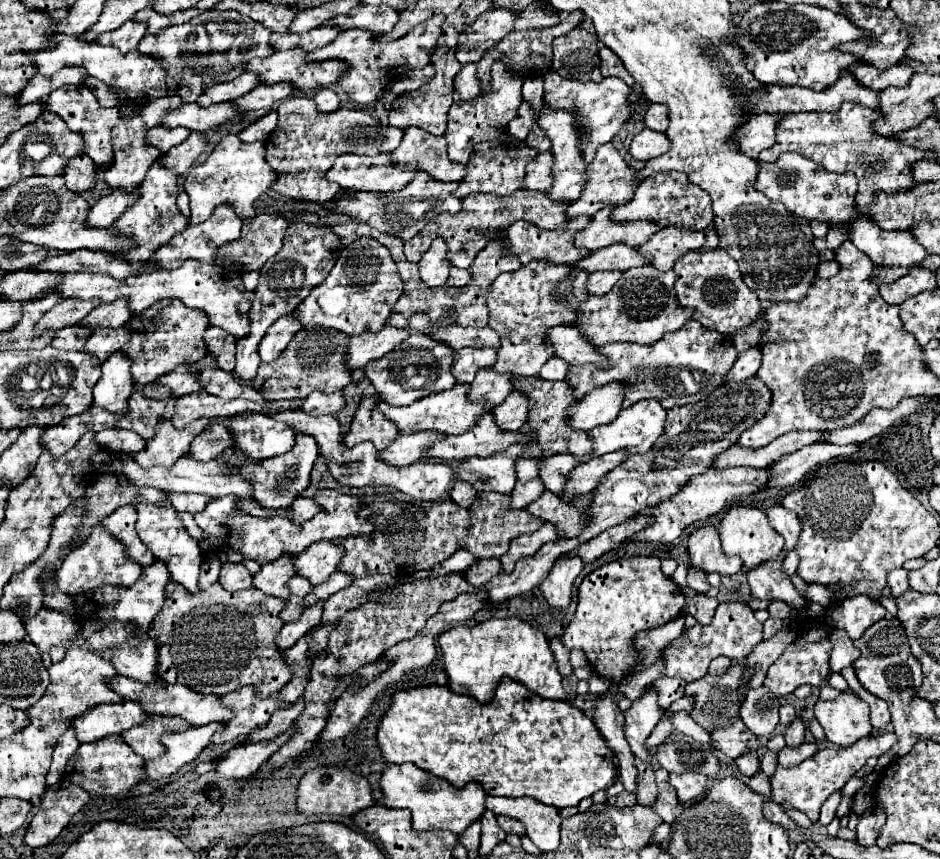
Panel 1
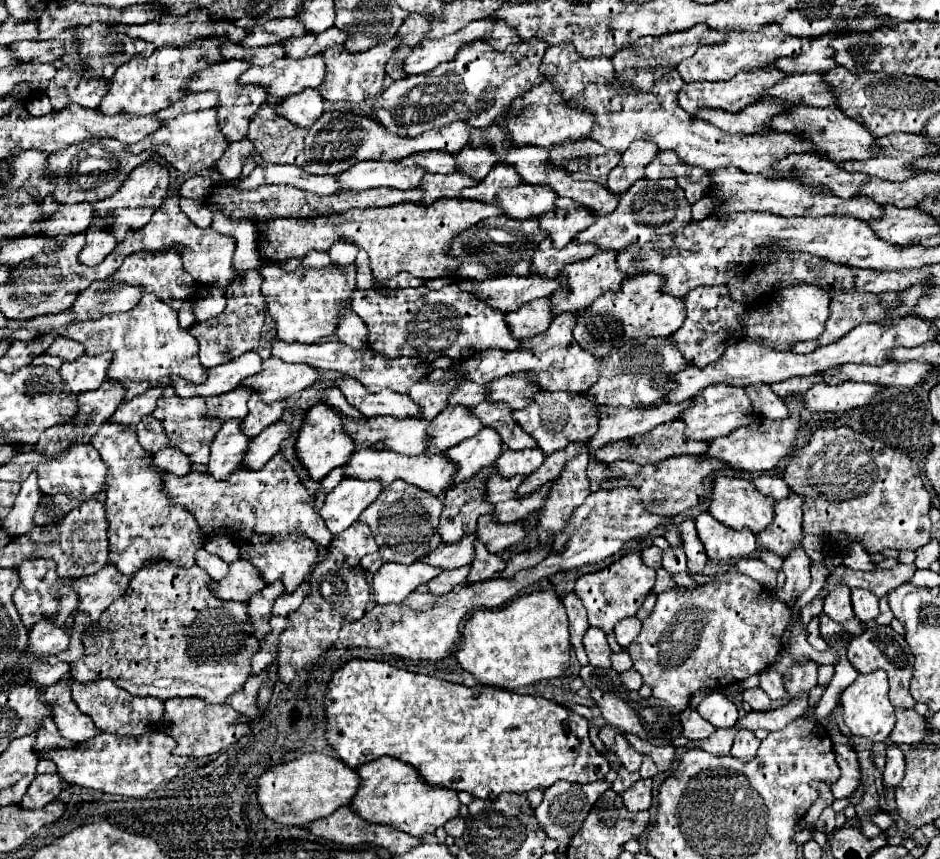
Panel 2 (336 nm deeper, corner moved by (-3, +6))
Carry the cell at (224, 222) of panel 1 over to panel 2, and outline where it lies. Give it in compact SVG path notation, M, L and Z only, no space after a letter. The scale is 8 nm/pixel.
M170 250L170 252L135 252L132 256L128 256L122 266L118 268L118 272L108 278L110 282L122 282L128 286L138 286L144 292L154 292L162 302L166 302L172 310L180 310L184 300L194 300L194 284L192 276L182 268L182 258L180 252Z

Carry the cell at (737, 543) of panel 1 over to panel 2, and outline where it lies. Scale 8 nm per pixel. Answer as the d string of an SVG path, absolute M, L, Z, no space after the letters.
M716 476L712 486L712 500L708 512L730 528L750 528L754 534L760 534L770 522L772 522L772 504L774 500L760 494L750 480L744 478L728 478L728 476Z

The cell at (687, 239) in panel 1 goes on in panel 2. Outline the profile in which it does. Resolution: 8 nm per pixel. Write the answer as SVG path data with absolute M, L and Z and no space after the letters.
M598 250L592 258L568 264L562 268L562 272L558 276L564 276L566 282L564 286L560 286L558 290L554 290L550 294L550 302L552 302L552 314L558 316L562 312L580 312L584 308L588 308L600 294L608 292L608 290L616 290L616 286L620 286L620 282L626 278L618 266L616 266L616 252L608 250L602 252Z

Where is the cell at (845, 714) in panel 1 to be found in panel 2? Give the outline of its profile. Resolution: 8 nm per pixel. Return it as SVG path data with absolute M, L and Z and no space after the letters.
M874 670L868 674L860 674L842 694L842 716L846 726L854 736L870 738L870 740L886 740L896 724L894 706L888 698L888 680L884 670Z

